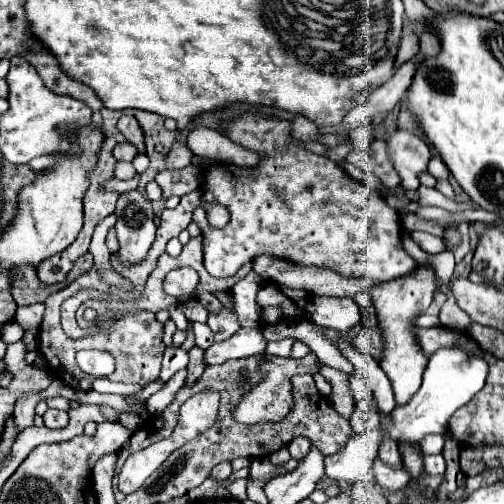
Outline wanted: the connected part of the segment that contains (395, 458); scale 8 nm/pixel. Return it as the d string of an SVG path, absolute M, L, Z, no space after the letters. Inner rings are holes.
M385 437L383 445L379 449L379 459L383 459L383 463L387 463L393 469L403 469L403 459L401 459L399 447L389 437Z

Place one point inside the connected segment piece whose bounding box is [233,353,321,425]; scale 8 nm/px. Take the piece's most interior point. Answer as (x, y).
(271, 400)

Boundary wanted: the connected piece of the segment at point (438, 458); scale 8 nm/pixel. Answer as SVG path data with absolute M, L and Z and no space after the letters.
M425 455L423 457L423 477L435 477L445 473L443 455Z

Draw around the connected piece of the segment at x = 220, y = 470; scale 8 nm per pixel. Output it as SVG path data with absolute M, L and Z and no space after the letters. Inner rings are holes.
M223 461L223 463L215 465L215 467L211 469L211 473L209 473L209 477L215 479L215 481L223 481L223 479L227 479L229 475L231 475L231 463L229 463L229 461Z

